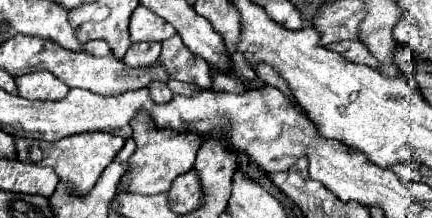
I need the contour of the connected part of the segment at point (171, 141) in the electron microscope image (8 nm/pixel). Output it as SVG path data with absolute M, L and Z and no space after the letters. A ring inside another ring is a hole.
M137 112L131 118L133 128L133 140L137 144L137 150L131 154L127 162L127 172L123 174L125 180L125 192L137 192L137 194L159 194L169 192L171 182L189 170L193 170L195 154L201 146L201 138L195 132L175 132L173 128L159 128L153 124L151 116L147 112Z

